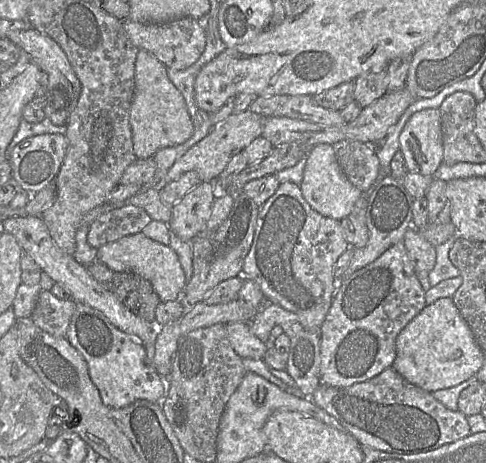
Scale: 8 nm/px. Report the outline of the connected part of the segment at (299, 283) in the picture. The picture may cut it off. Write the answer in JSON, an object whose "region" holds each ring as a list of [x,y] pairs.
{"region":[[[280,182],[275,193],[260,207],[242,276],[255,281],[272,304],[297,315],[305,330],[320,333],[338,288],[335,264],[348,248],[338,220],[315,211],[305,200],[299,185]]]}

